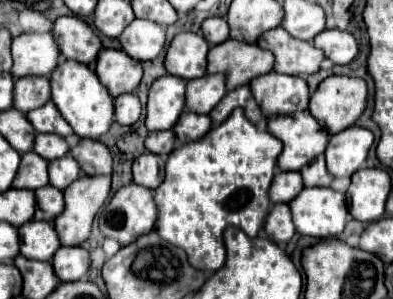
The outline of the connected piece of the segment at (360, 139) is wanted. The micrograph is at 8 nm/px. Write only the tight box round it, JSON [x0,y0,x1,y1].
[325,125,373,177]

